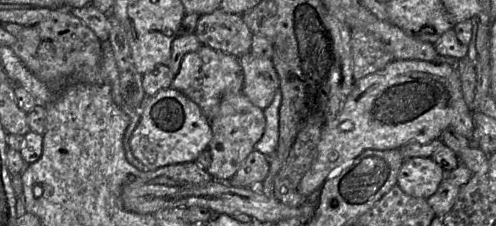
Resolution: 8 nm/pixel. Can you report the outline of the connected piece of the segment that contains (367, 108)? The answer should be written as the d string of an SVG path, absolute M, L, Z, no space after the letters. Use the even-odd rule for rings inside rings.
M394 60L383 70L355 81L340 113L334 120L322 125L316 159L301 179L298 191L305 197L319 191L327 180L366 150L399 149L409 143L427 144L440 139L447 128L454 129L469 140L473 136L472 111L464 101L457 68L429 61Z

